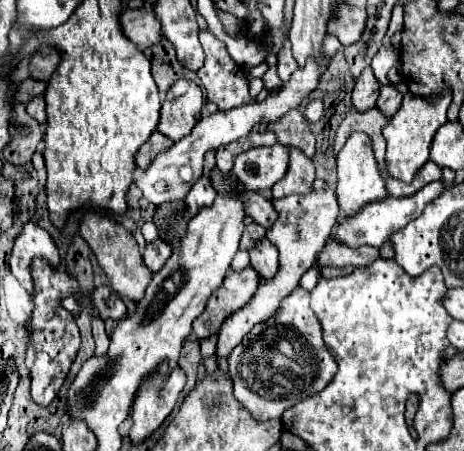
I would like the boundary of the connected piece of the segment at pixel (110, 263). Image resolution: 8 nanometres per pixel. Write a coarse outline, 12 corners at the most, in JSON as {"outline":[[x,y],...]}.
{"outline":[[86,214],[80,236],[110,288],[138,304],[152,280],[134,236]]}

